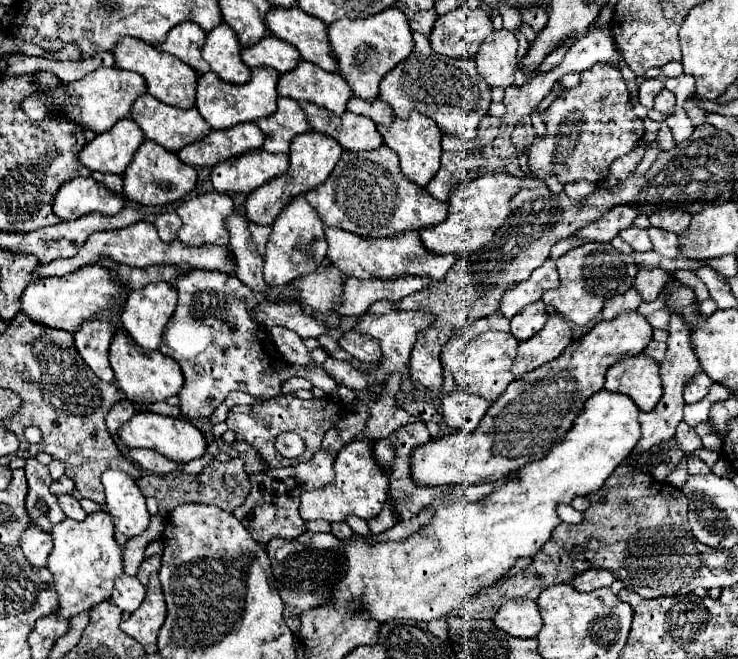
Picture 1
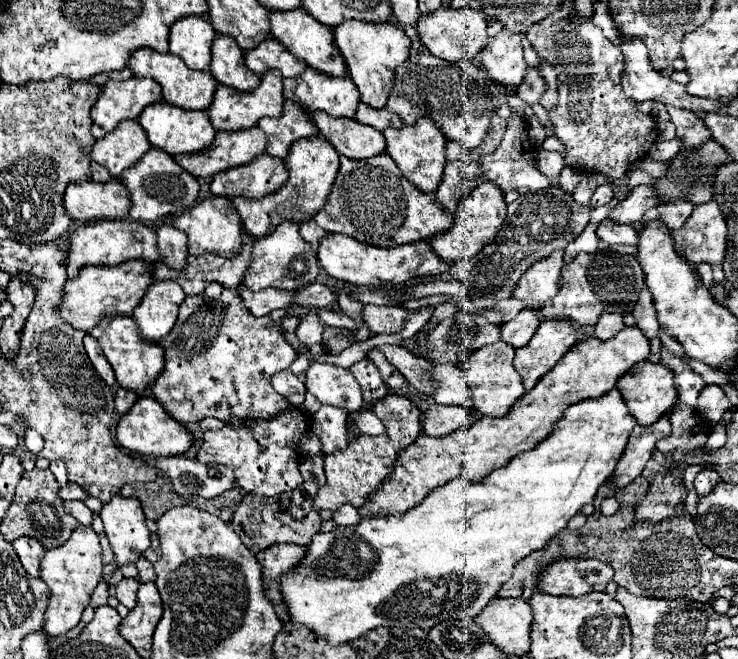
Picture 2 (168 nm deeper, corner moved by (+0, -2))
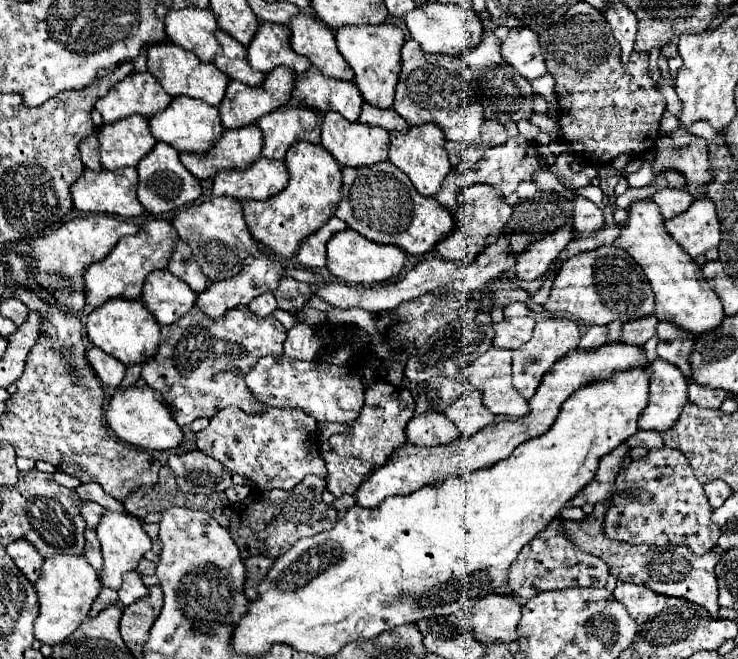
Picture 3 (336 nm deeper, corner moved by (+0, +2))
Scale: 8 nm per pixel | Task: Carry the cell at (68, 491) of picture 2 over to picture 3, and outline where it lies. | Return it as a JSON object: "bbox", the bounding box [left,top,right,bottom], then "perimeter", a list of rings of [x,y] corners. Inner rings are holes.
{"bbox":[76,482,124,510],"perimeter":[[[88,482],[88,484],[80,484],[76,488],[76,494],[80,496],[80,500],[92,500],[92,502],[98,502],[100,506],[104,506],[106,510],[124,510],[124,506],[118,502],[118,500],[112,500],[112,496],[108,496],[100,484],[94,484],[94,482]]]}

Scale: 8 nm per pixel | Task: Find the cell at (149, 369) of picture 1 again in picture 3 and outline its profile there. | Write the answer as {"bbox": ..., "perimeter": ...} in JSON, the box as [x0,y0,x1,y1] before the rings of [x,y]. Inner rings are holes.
{"bbox":[88,298,160,366],"perimeter":[[[114,298],[104,302],[98,310],[92,310],[88,314],[88,340],[102,348],[106,354],[114,356],[116,360],[124,362],[124,366],[134,366],[134,364],[144,364],[148,358],[156,356],[156,350],[160,346],[160,324],[144,312],[144,306],[138,300],[122,300]]]}

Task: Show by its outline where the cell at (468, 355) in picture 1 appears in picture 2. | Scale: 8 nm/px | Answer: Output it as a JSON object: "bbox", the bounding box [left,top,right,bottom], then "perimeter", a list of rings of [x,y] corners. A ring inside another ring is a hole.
{"bbox":[464,340,524,418],"perimeter":[[[498,340],[496,344],[484,346],[478,352],[472,352],[464,360],[464,374],[468,378],[468,386],[474,392],[474,406],[476,410],[482,412],[482,416],[502,418],[510,412],[516,400],[524,396],[524,386],[518,372],[512,366],[512,360],[514,360],[514,348],[502,340]]]}

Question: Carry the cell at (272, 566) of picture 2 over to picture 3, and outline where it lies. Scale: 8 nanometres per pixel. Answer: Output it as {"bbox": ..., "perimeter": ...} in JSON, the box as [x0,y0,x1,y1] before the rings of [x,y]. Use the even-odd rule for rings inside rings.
{"bbox":[244,554,276,600],"perimeter":[[[266,554],[252,556],[252,558],[244,560],[244,564],[248,568],[248,574],[246,574],[246,596],[248,596],[248,600],[258,600],[258,584],[264,580],[264,576],[272,568],[274,560],[276,558],[270,558]]]}

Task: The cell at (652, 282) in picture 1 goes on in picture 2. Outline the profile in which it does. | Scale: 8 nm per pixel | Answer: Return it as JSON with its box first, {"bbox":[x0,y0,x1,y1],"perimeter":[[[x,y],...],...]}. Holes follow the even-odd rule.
{"bbox":[632,288,660,340],"perimeter":[[[644,288],[640,292],[640,300],[632,306],[632,316],[636,318],[636,328],[642,330],[642,334],[650,340],[660,332],[658,320],[656,320],[656,310],[654,310],[654,302],[652,296],[648,292],[648,288]]]}

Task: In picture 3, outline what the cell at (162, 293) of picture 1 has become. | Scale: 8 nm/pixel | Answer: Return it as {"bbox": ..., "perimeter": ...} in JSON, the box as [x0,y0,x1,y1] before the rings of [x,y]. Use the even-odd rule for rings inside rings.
{"bbox":[140,270,196,326],"perimeter":[[[160,270],[148,276],[140,302],[156,318],[156,322],[164,326],[174,324],[180,316],[184,316],[184,312],[194,306],[196,294],[180,278],[172,276],[168,270]]]}

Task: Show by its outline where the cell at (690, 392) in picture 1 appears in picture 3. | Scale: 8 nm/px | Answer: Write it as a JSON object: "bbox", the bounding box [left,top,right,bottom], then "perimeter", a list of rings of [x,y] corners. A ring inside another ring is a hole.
{"bbox":[658,322,694,384],"perimeter":[[[658,322],[658,356],[674,366],[678,366],[684,372],[684,378],[692,384],[692,344],[694,338],[686,336],[678,326],[672,326],[670,322]]]}

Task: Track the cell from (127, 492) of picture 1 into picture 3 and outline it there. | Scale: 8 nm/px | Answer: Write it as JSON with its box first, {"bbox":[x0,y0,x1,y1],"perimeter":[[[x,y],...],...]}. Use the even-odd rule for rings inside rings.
{"bbox":[96,510,150,590],"perimeter":[[[106,510],[100,524],[96,526],[96,534],[102,546],[102,556],[104,556],[104,570],[100,576],[100,582],[104,586],[110,586],[114,590],[120,588],[122,584],[122,574],[136,570],[140,558],[144,556],[146,550],[150,550],[150,536],[142,528],[142,520],[124,512],[110,512]]]}

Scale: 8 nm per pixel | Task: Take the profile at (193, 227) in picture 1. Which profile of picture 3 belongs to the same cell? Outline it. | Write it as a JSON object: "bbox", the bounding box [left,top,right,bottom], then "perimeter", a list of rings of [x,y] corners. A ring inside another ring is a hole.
{"bbox":[172,196,258,280],"perimeter":[[[212,196],[210,200],[192,204],[176,214],[172,226],[176,228],[178,236],[186,240],[186,244],[190,244],[194,260],[200,264],[202,272],[212,280],[224,280],[236,276],[248,254],[258,252],[256,242],[244,224],[242,204],[236,198]]]}

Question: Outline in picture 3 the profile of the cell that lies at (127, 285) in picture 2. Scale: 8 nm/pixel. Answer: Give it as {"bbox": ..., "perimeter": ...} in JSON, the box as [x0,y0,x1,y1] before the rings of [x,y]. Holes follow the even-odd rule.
{"bbox":[84,220,176,310],"perimeter":[[[152,220],[142,226],[142,230],[134,236],[124,236],[120,242],[112,248],[112,252],[100,260],[88,266],[84,272],[84,294],[86,294],[86,306],[90,310],[96,310],[106,300],[112,298],[124,298],[124,300],[138,300],[142,286],[146,282],[146,276],[154,270],[166,268],[172,248],[176,242],[176,230],[164,222],[164,220]]]}

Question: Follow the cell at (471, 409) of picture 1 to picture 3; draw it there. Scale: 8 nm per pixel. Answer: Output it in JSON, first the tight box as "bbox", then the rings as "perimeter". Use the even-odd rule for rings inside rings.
{"bbox":[406,412,458,446],"perimeter":[[[424,412],[416,414],[408,426],[406,426],[408,442],[420,444],[420,446],[438,446],[448,444],[454,438],[458,438],[456,424],[442,412]]]}

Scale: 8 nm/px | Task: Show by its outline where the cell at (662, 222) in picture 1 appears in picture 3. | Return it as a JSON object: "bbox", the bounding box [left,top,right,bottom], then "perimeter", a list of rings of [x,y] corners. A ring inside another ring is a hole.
{"bbox":[652,190,694,220],"perimeter":[[[660,190],[656,192],[656,196],[652,196],[652,200],[660,206],[660,212],[666,220],[686,212],[690,208],[690,204],[694,202],[694,196],[686,190]]]}

